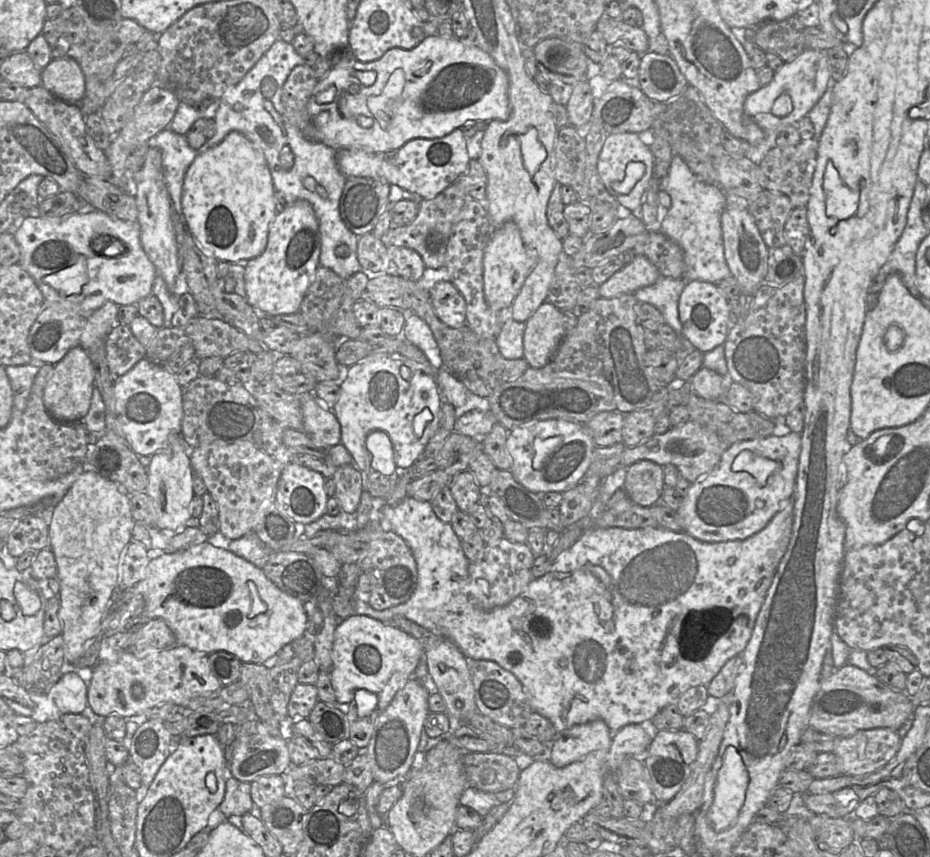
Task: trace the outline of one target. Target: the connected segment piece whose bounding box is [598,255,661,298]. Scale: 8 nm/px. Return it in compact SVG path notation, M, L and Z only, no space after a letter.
M634 255L632 260L598 286L603 298L633 294L636 290L653 285L661 276L658 269L643 255Z

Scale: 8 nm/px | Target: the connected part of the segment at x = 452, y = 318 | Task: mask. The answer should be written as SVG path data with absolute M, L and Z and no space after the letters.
M437 282L430 288L429 295L429 301L440 321L452 328L466 325L466 302L451 282Z

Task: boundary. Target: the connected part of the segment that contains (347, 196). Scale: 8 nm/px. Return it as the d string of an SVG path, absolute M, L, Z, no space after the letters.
M346 177L339 210L346 227L355 235L371 233L383 213L390 184L371 177Z

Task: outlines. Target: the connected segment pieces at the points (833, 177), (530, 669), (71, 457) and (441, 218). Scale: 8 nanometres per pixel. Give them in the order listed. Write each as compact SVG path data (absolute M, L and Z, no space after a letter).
M828 161L826 165L823 189L826 195L826 214L829 217L844 220L856 213L859 195L842 181L832 161Z
M373 497L372 510L368 517L369 522L380 522L380 528L395 532L409 546L417 566L417 585L407 601L385 610L373 609L368 604L369 595L359 591L358 598L356 590L353 594L355 614L367 615L381 622L389 622L395 616L403 616L436 635L450 639L467 658L496 662L521 682L533 711L546 717L558 734L574 725L597 719L603 720L612 733L628 724L641 724L644 721L650 721L666 705L676 704L680 695L687 689L695 685L707 684L729 659L743 653L751 638L767 591L787 550L793 526L793 522L790 522L790 507L780 508L770 522L754 535L743 540L711 543L700 541L685 532L674 532L661 527L593 528L594 517L586 516L583 518L584 533L572 547L553 561L549 572L539 578L533 578L523 593L508 605L484 610L474 603L469 593L469 560L462 550L461 540L453 531L451 524L441 521L436 516L430 501L419 501L406 497L396 506L390 506L384 498Z
M45 363L35 376L26 408L22 415L22 430L17 439L17 452L30 474L40 480L58 479L78 464L83 464L87 453L87 429L82 421L66 423L54 419L43 402L43 392L51 376L53 364Z
M453 183L435 198L422 200L419 203L418 215L412 223L402 227L391 227L380 239L385 245L406 247L418 252L426 268L441 268L445 264L447 245L465 201L466 194L457 183Z

